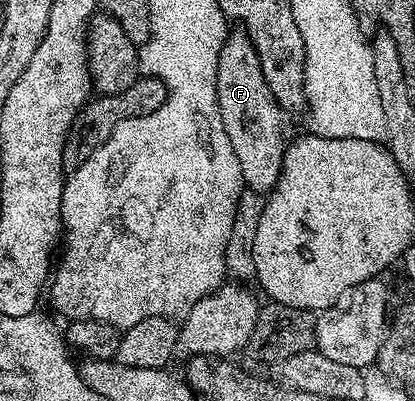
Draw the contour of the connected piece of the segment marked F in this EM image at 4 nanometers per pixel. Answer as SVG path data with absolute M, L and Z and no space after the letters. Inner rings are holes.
M243 31L229 32L218 55L216 94L218 111L222 115L222 127L226 127L230 147L234 147L234 155L238 155L245 186L249 190L267 194L278 183L282 171L286 148L283 121L285 118L282 116L280 104L270 93L266 75L262 75L258 51Z

